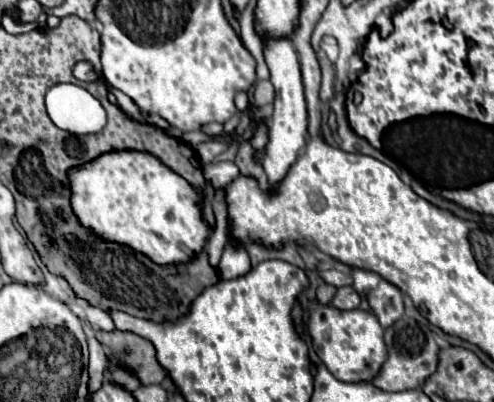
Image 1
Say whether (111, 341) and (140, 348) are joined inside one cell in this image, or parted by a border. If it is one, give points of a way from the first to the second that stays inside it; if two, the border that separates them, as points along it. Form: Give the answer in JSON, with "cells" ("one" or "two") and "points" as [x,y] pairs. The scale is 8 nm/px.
{"cells":"one","points":[[126,343]]}

